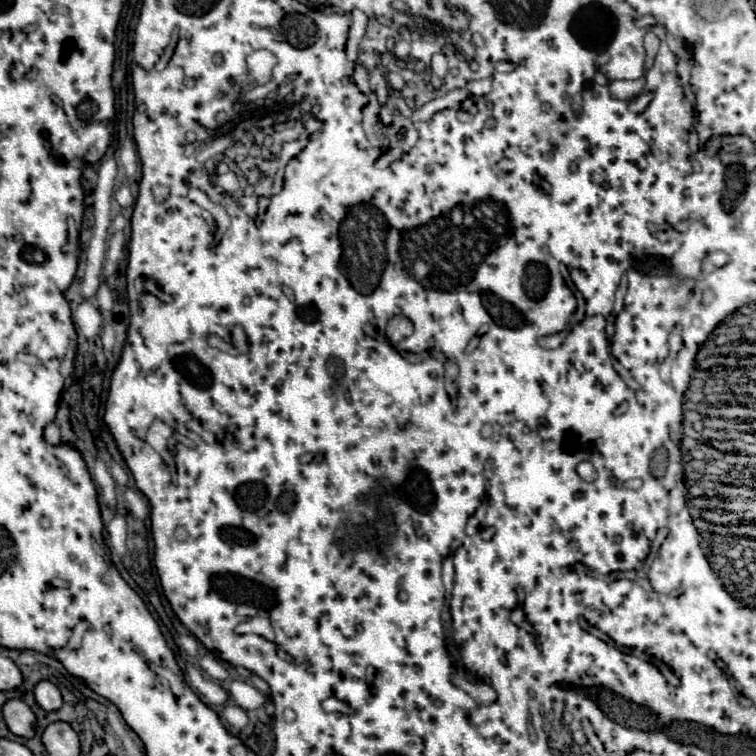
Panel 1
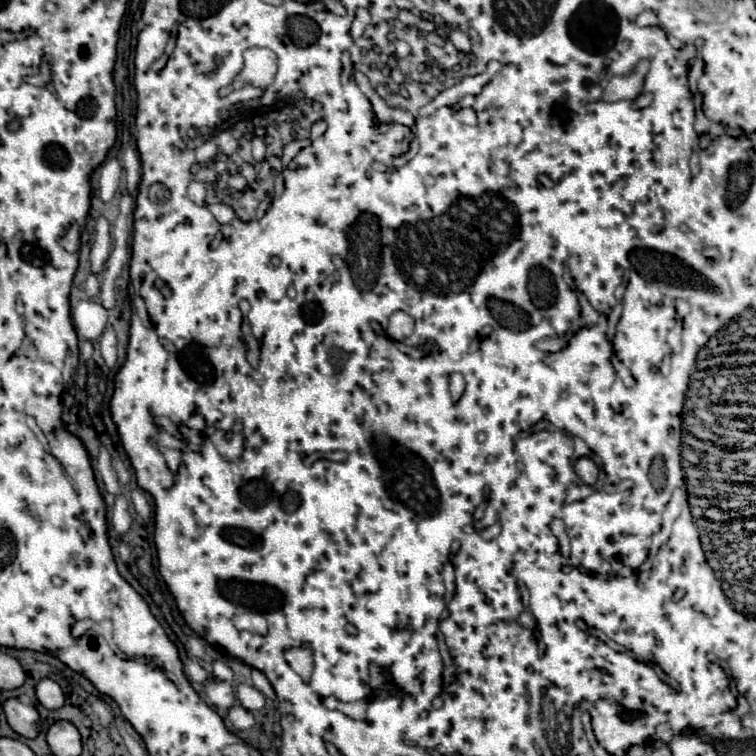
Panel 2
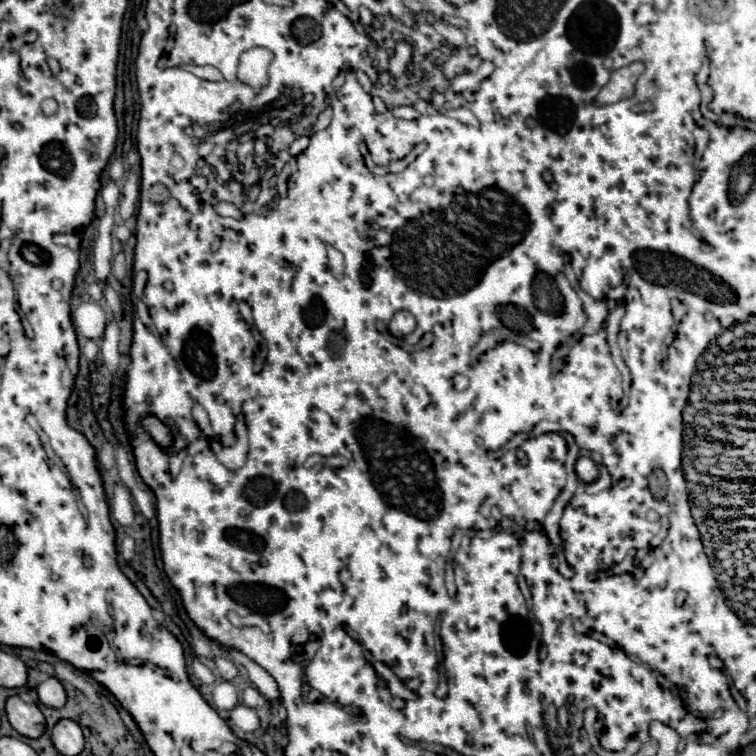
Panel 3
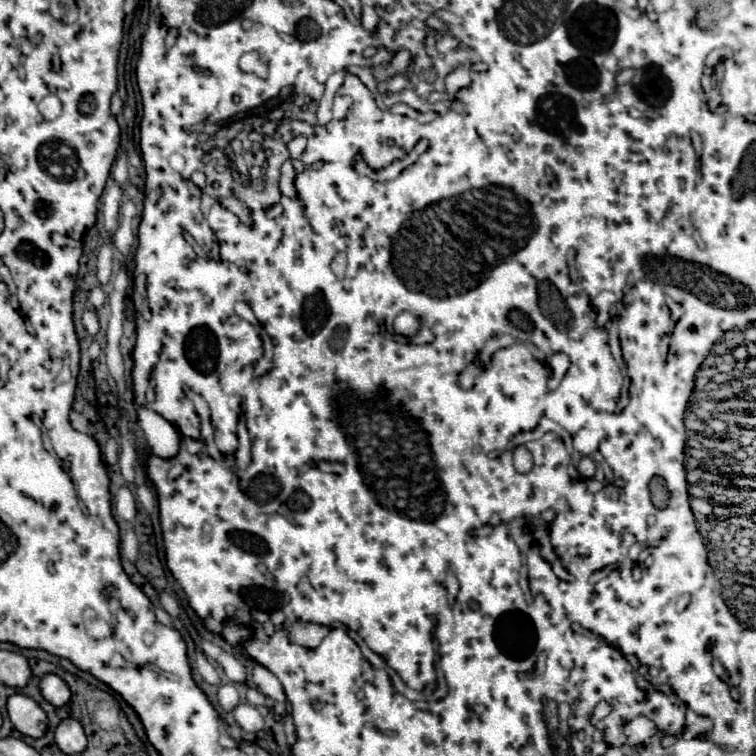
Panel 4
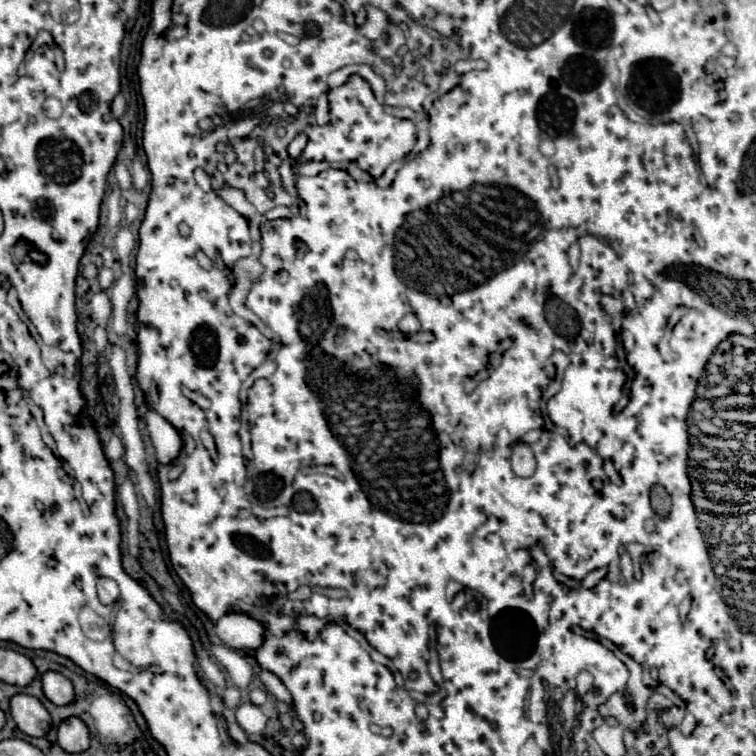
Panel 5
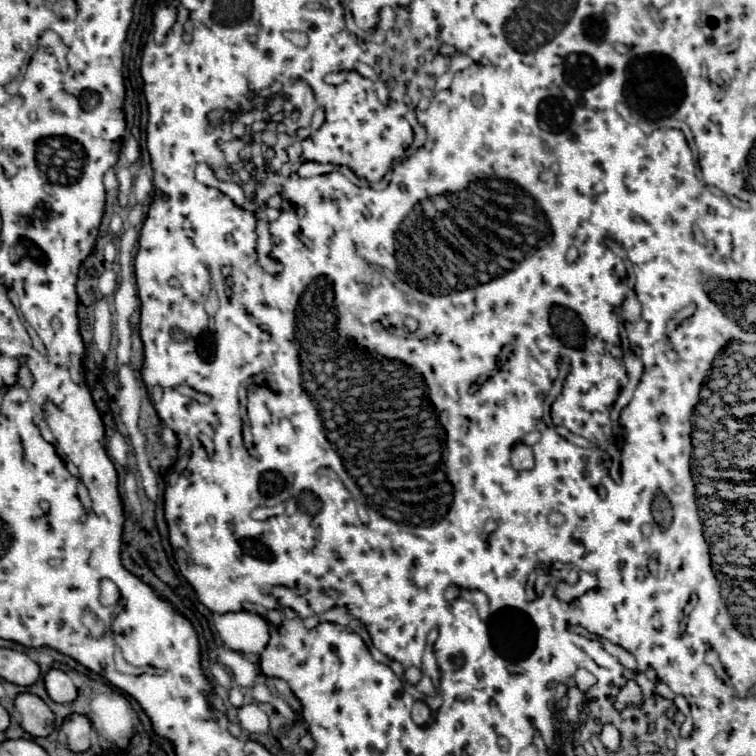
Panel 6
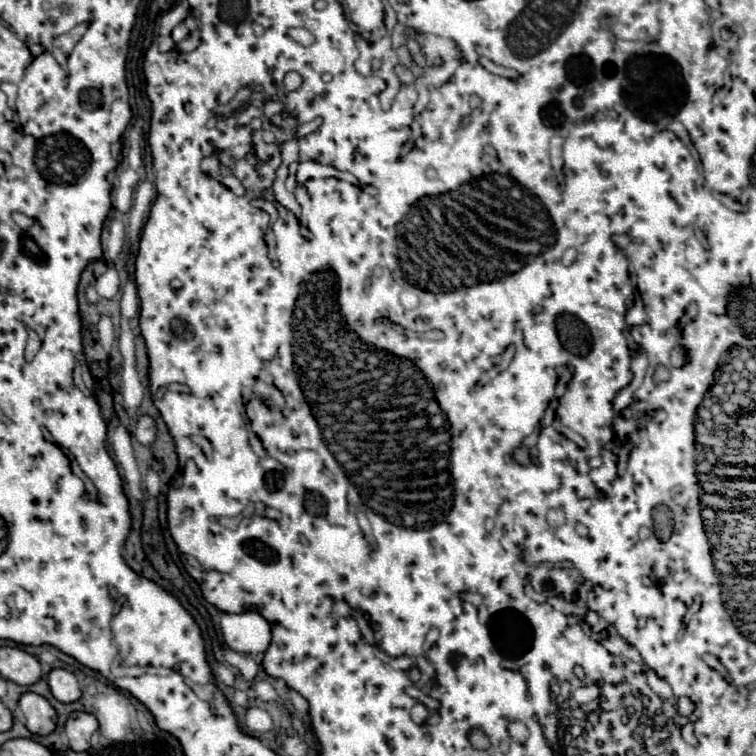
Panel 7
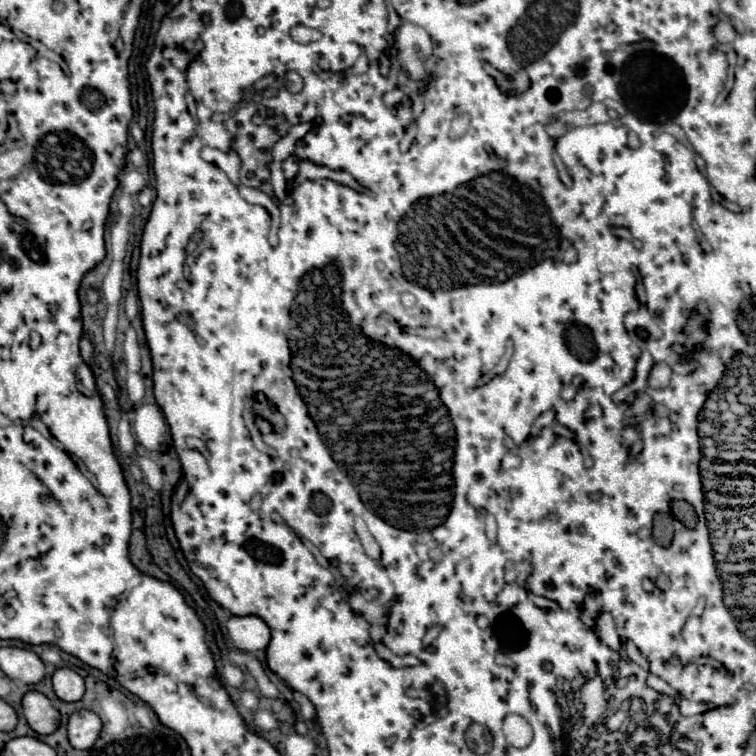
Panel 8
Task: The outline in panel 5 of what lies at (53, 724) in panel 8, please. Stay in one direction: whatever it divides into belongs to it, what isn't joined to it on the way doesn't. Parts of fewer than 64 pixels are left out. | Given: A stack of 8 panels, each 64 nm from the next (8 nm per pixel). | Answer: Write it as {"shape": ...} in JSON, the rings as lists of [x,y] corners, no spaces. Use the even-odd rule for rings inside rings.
{"shape":[[[16,694],[10,700],[10,712],[18,728],[28,736],[44,736],[52,726],[50,712],[30,694]]]}

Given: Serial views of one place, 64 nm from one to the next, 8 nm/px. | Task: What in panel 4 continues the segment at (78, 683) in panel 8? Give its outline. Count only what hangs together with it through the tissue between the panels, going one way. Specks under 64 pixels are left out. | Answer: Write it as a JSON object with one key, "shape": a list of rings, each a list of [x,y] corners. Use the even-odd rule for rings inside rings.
{"shape":[[[46,674],[42,678],[42,682],[40,682],[40,690],[42,690],[42,696],[52,706],[58,706],[58,708],[64,706],[70,700],[70,696],[72,696],[68,684],[60,676],[56,676],[56,674]]]}

